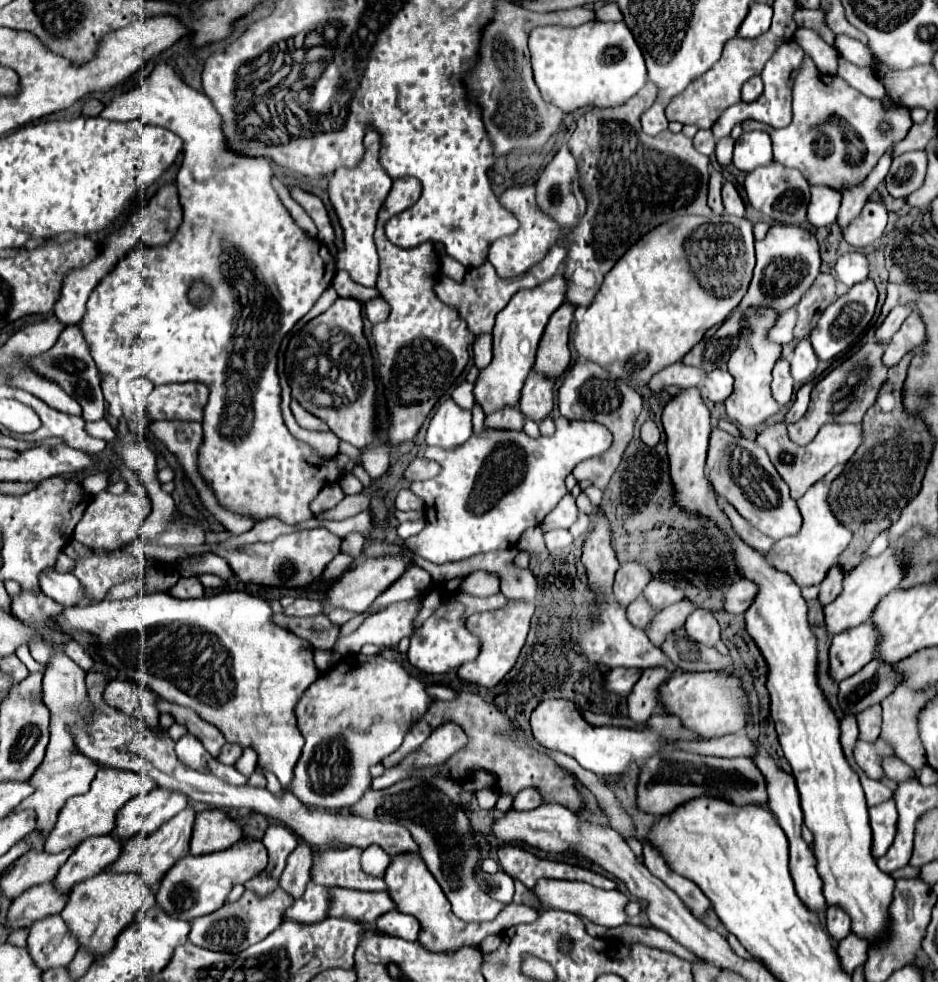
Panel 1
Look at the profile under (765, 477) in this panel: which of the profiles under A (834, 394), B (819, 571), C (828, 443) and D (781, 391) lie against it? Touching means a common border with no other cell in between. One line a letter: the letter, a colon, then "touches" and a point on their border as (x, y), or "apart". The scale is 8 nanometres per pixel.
A: apart
B: touches (800, 525)
C: touches (780, 475)
D: apart

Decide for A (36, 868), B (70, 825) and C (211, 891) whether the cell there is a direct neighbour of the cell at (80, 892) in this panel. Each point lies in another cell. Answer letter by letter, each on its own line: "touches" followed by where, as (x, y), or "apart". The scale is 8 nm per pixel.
A: apart
B: apart
C: touches (155, 895)

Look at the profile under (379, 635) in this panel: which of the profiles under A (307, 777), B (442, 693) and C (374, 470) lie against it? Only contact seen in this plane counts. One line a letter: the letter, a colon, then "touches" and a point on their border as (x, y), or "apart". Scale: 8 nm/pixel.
A: touches (350, 655)
B: apart
C: apart

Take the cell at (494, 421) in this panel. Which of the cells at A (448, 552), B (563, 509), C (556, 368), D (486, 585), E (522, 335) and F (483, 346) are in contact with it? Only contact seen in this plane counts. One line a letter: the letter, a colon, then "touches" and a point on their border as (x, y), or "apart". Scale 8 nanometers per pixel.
A: touches (502, 429)
B: apart
C: apart
D: apart
E: touches (501, 408)
F: apart

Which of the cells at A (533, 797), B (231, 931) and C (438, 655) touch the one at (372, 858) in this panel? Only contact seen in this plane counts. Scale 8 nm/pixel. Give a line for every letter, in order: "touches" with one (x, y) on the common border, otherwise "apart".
A: apart
B: apart
C: apart

